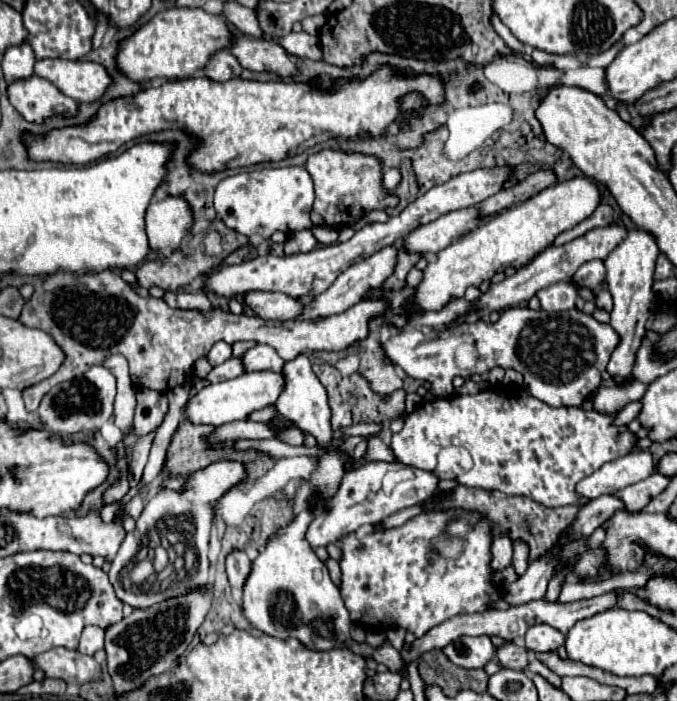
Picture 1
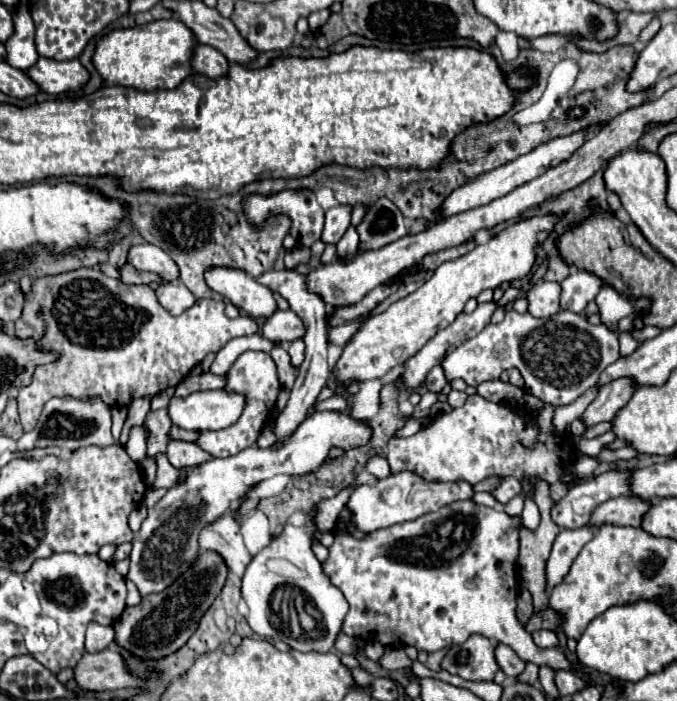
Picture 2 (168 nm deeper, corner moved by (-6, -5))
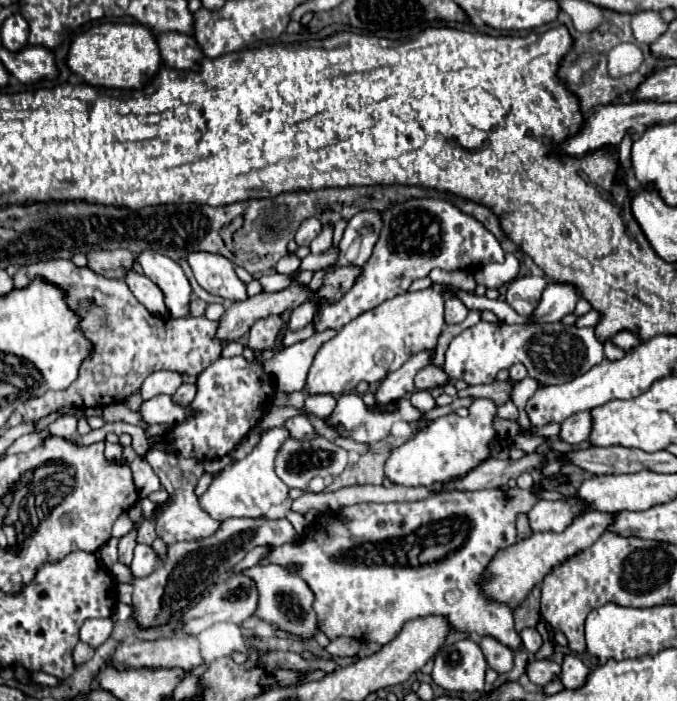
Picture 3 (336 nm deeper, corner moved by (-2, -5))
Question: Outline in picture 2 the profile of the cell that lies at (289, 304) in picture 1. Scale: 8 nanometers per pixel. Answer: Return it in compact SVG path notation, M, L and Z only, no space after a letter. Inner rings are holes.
M210 267L204 271L206 285L230 299L238 309L246 311L252 317L268 317L278 305L262 283L256 283L252 275L234 267Z

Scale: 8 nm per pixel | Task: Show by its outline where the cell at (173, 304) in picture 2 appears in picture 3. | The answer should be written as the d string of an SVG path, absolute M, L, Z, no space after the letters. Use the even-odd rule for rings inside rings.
M132 271L132 273L128 273L126 283L132 289L132 293L136 295L136 299L140 299L140 303L144 303L148 307L148 311L152 311L154 315L160 315L160 317L164 317L168 313L162 289L156 283L152 283L148 277Z

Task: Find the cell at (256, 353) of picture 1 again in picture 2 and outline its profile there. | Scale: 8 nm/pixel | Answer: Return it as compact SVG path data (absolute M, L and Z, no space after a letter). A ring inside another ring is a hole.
M246 351L246 353L242 353L234 361L234 365L226 371L224 377L228 379L228 387L224 387L224 391L244 395L246 403L244 403L244 415L240 415L240 419L232 427L226 427L226 429L220 429L220 431L200 431L200 435L198 435L198 439L194 443L202 451L210 453L212 457L232 457L232 455L240 453L242 449L252 447L256 443L262 427L266 425L268 417L272 415L276 397L278 397L278 393L282 389L272 357L268 353L262 353L262 351Z

